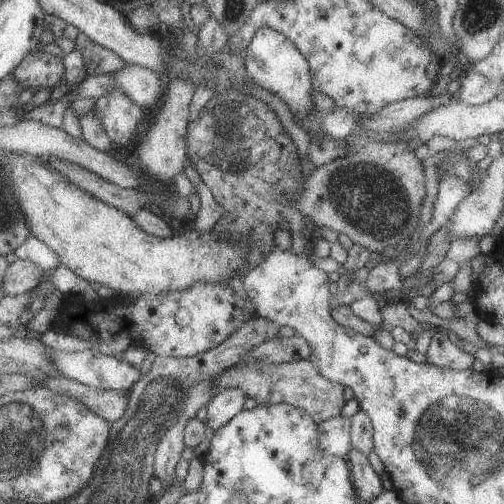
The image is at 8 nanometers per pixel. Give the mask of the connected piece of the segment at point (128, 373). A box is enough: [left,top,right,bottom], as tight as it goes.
[46,347,141,393]

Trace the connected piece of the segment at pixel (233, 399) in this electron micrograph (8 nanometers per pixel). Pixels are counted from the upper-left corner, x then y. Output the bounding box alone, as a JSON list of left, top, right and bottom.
[204,388,246,431]

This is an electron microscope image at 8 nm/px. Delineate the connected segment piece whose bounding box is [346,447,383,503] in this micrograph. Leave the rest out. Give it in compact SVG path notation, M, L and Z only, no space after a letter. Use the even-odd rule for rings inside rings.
M350 447L346 460L350 467L350 476L356 490L357 500L363 503L372 501L383 488L378 474L371 468L368 458L356 448Z

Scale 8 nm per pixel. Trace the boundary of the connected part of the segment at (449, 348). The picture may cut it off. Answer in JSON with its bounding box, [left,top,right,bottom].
[424,329,477,371]

